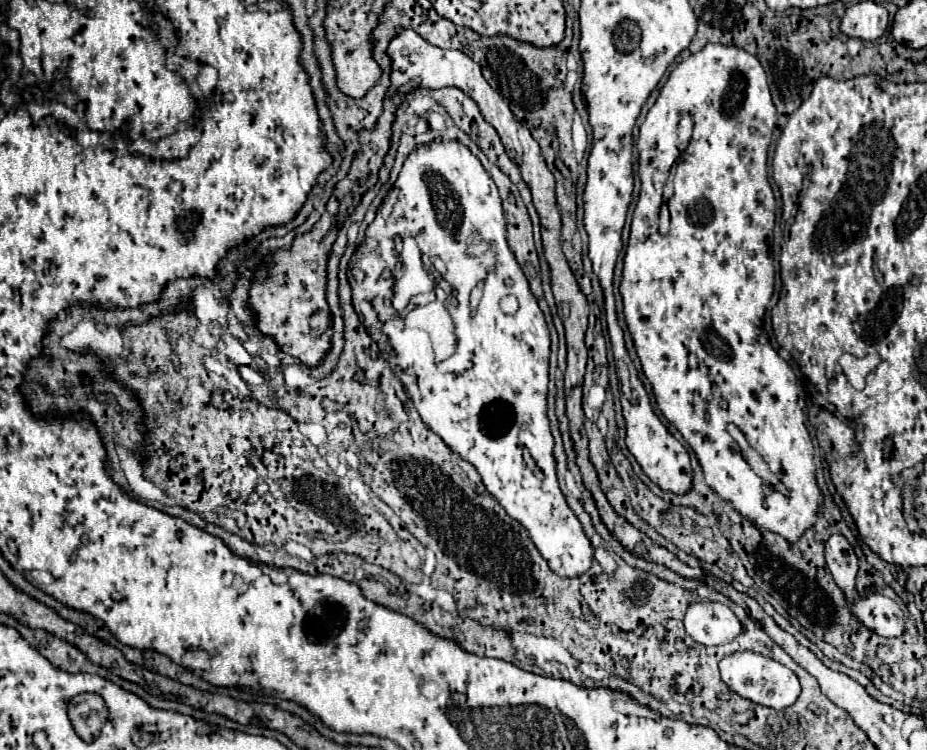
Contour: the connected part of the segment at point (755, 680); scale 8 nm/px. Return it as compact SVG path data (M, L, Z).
M735 652L729 656L723 656L719 660L719 672L721 672L721 680L741 698L749 698L755 704L767 706L767 708L775 708L775 710L783 710L789 708L797 698L799 698L799 680L797 676L783 664L765 658L761 654L755 652Z

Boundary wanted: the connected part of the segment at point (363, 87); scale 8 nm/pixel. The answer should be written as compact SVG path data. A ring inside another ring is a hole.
M367 38L367 54L363 58L333 58L337 86L351 98L363 98L379 80L381 68L371 58L371 42Z

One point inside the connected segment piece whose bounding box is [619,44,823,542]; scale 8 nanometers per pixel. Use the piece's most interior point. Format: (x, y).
(703, 289)

